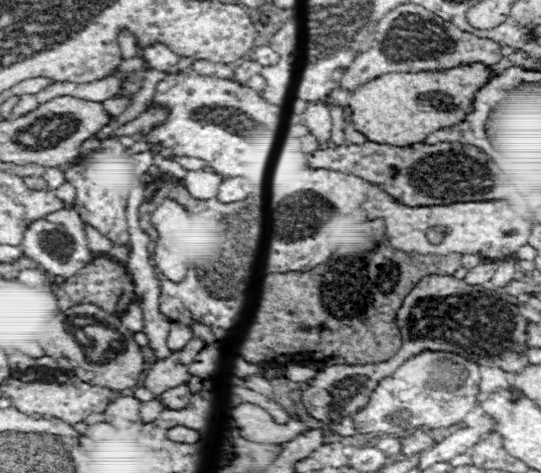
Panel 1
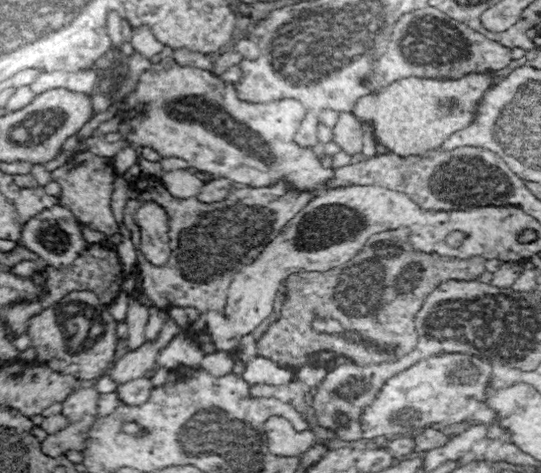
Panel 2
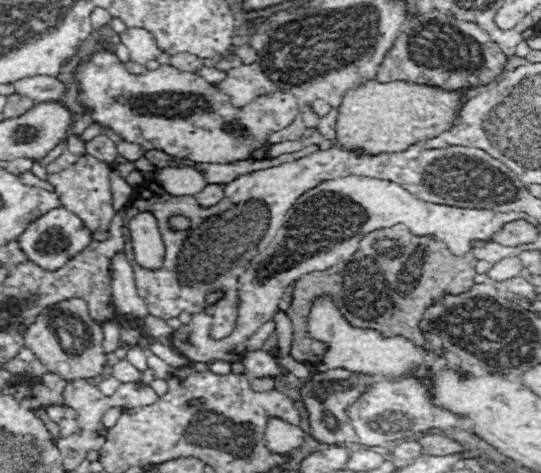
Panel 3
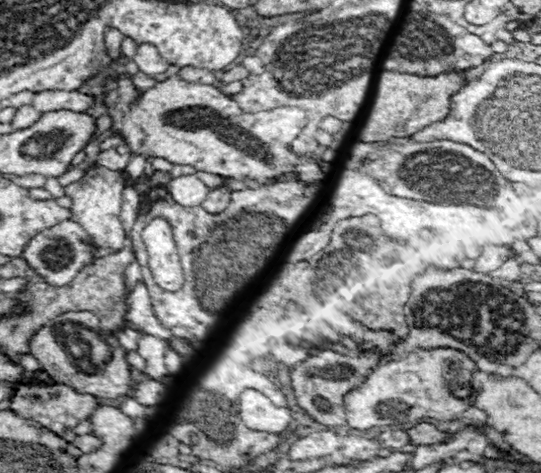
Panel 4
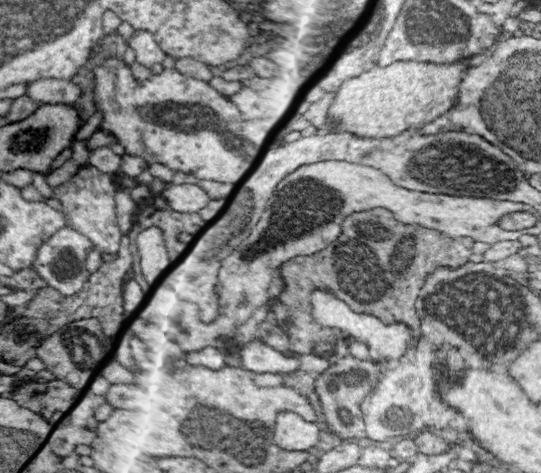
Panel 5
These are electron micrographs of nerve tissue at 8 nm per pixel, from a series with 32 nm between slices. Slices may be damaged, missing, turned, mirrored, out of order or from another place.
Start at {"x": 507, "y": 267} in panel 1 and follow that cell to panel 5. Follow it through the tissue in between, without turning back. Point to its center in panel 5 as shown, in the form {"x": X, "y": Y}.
{"x": 515, "y": 263}

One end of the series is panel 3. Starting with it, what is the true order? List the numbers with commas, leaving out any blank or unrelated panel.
3, 5, 4, 2, 1

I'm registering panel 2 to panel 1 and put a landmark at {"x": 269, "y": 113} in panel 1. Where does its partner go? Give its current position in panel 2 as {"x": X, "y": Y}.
{"x": 253, "y": 112}

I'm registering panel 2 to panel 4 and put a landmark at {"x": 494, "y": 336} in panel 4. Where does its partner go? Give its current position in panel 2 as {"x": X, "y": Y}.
{"x": 509, "y": 344}

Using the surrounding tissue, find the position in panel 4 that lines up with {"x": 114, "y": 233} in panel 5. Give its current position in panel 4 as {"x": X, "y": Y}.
{"x": 117, "y": 227}

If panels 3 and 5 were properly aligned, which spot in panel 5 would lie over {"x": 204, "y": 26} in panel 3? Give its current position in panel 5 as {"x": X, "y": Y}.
{"x": 211, "y": 32}

